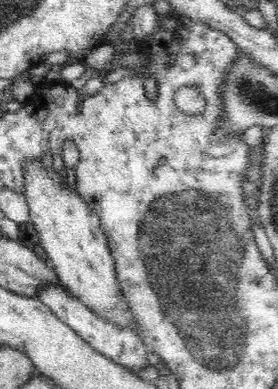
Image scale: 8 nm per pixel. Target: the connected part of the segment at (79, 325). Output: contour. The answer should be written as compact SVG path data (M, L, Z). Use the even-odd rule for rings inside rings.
M51 283L51 285L41 286L37 298L60 320L63 321L69 328L73 328L79 337L87 341L88 345L95 349L95 352L101 353L104 357L111 359L119 365L129 368L131 372L137 368L142 368L151 364L154 361L144 344L143 339L137 335L133 328L119 328L115 324L99 318L93 311L89 310L85 304L77 300L66 286L60 283Z

